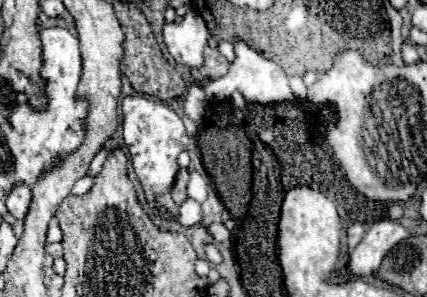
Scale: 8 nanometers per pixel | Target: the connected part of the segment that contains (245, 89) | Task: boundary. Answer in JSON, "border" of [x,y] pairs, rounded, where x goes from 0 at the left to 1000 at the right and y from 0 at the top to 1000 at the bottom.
{"border":[[[567,135],[548,141],[553,162],[553,202],[543,209],[534,249],[525,263],[511,263],[501,276],[492,276],[478,303],[482,303],[482,330],[487,337],[529,337],[539,330],[539,316],[548,303],[562,303],[567,323],[576,330],[576,343],[585,350],[614,350],[614,357],[632,357],[632,350],[670,350],[670,343],[693,343],[689,310],[679,303],[674,263],[665,249],[665,236],[642,215],[637,202],[614,195],[604,175],[595,175],[581,148],[571,148]]]}

